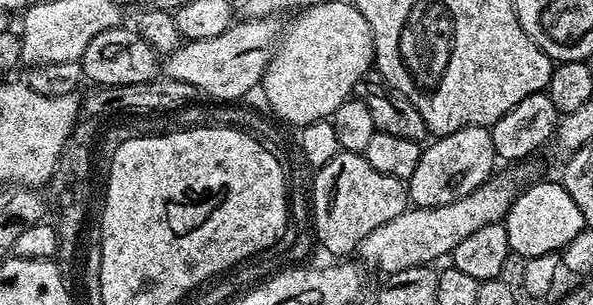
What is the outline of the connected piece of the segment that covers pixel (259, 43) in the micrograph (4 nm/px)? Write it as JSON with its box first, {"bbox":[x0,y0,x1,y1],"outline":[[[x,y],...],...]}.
{"bbox":[163,17,279,101],"outline":[[[270,17],[267,19],[251,19],[251,18],[244,18],[243,23],[240,21],[234,22],[231,26],[227,28],[223,33],[219,33],[219,37],[203,37],[202,39],[191,39],[185,42],[182,42],[181,46],[175,48],[171,54],[164,56],[163,59],[163,75],[164,78],[167,79],[174,79],[175,81],[183,81],[187,85],[191,85],[192,87],[197,88],[198,92],[202,96],[210,95],[208,97],[210,100],[213,101],[241,101],[245,94],[248,93],[252,87],[256,88],[258,84],[260,84],[261,79],[265,75],[265,67],[269,64],[269,56],[273,54],[275,50],[275,44],[278,42],[279,39],[279,27],[277,31],[277,19]]]}

